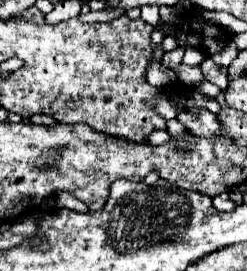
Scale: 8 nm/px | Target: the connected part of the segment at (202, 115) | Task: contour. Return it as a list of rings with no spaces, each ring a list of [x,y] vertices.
[[[188,108],[182,110],[178,116],[176,116],[186,128],[190,128],[192,134],[200,136],[200,138],[218,138],[218,134],[214,134],[214,128],[220,128],[220,120],[216,120],[216,116],[208,110],[198,110],[198,108]]]

